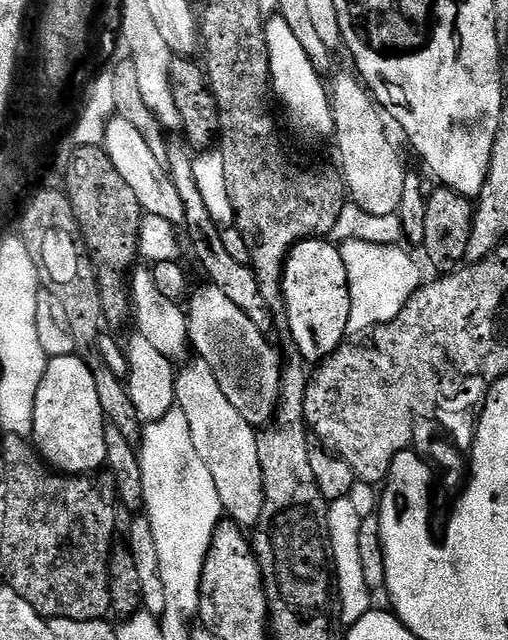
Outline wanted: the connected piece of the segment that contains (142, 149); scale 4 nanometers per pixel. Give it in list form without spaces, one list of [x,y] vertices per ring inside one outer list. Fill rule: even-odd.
[[[115,116],[108,122],[104,130],[102,147],[107,151],[109,160],[113,160],[113,168],[121,172],[125,184],[133,188],[133,193],[141,204],[144,215],[152,214],[172,223],[175,228],[185,223],[185,204],[181,204],[181,196],[177,196],[177,188],[173,188],[173,180],[167,172],[164,159],[149,148],[149,140],[129,124],[129,120]]]

